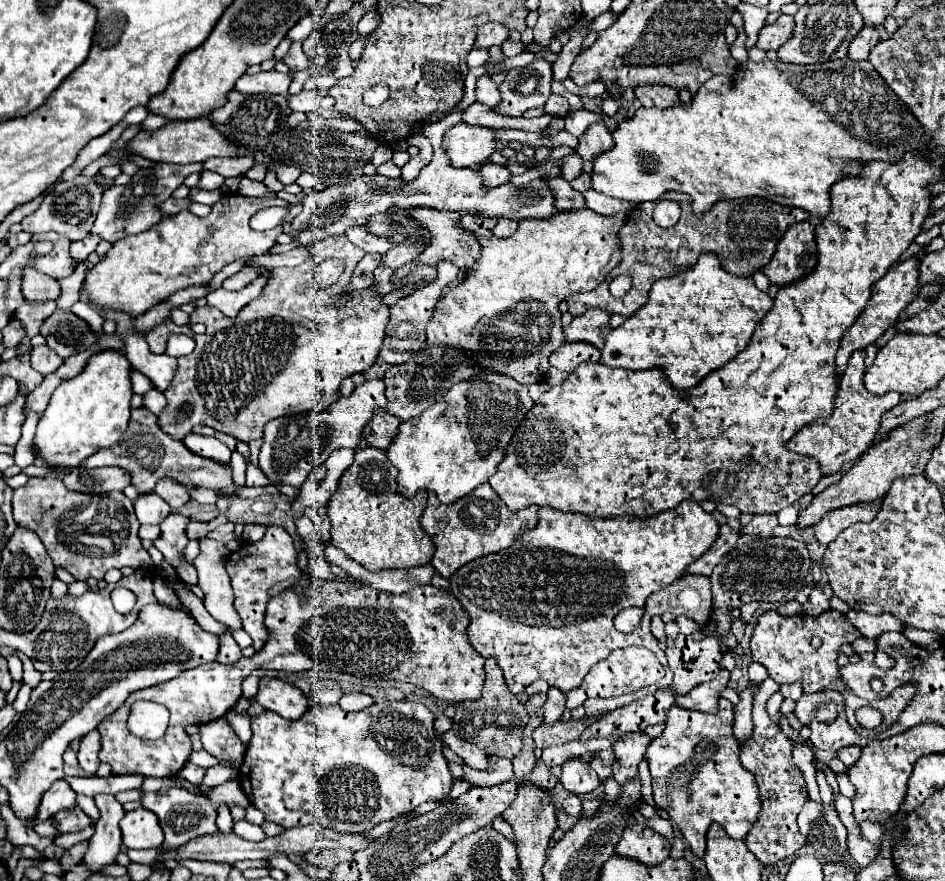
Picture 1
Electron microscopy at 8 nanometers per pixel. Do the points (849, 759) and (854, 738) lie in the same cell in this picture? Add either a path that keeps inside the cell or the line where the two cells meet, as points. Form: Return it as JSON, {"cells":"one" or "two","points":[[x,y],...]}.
{"cells":"two","points":[[836,752],[839,749],[842,749],[843,747],[848,747],[851,745],[859,745],[859,747],[862,748]]}

